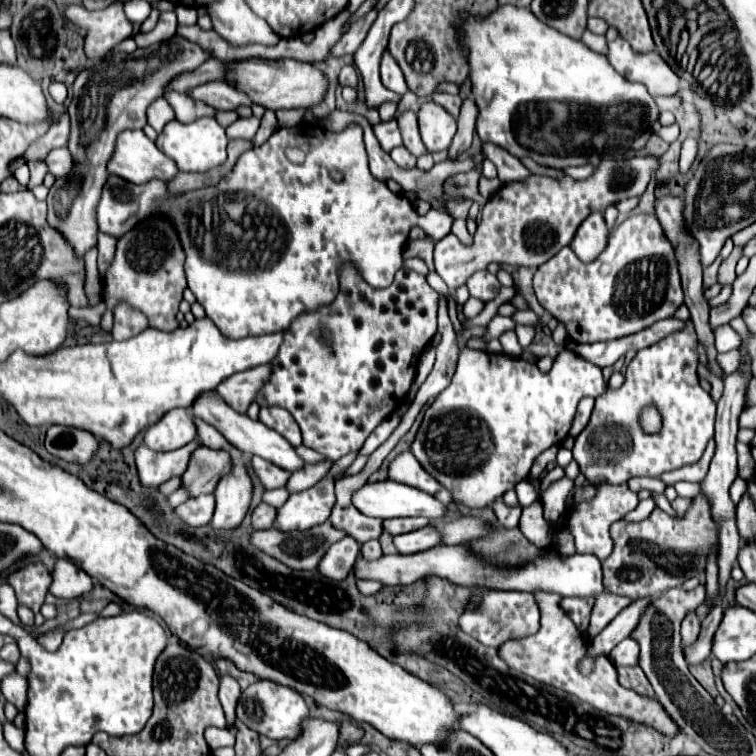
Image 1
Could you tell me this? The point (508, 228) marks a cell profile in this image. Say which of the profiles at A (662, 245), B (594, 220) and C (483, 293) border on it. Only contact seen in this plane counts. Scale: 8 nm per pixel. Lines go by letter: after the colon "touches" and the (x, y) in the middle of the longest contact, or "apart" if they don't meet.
A: touches (552, 256)
B: touches (582, 221)
C: touches (473, 273)

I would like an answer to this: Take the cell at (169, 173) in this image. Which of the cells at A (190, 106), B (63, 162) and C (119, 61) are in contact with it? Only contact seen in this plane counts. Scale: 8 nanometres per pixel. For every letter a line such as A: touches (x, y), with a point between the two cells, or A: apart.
A: apart
B: apart
C: touches (115, 147)

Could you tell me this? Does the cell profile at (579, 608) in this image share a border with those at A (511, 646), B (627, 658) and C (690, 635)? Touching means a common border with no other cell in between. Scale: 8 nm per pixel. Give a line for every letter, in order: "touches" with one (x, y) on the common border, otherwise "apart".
A: touches (569, 616)
B: apart
C: apart

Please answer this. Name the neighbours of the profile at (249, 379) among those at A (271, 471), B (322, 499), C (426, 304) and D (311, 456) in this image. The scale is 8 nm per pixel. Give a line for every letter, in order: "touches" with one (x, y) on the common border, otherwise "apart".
A: apart
B: apart
C: touches (263, 381)
D: apart

